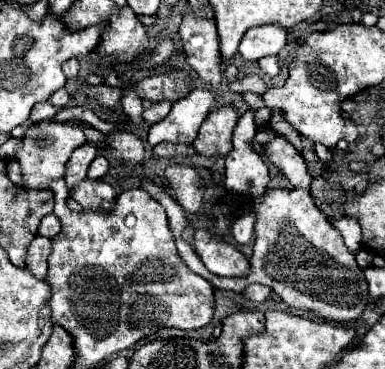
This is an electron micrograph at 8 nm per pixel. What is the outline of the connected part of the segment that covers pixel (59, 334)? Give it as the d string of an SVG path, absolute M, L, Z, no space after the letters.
M53 326L53 334L51 334L51 338L49 338L49 342L45 346L73 346L73 342L71 342L69 334L63 328Z

